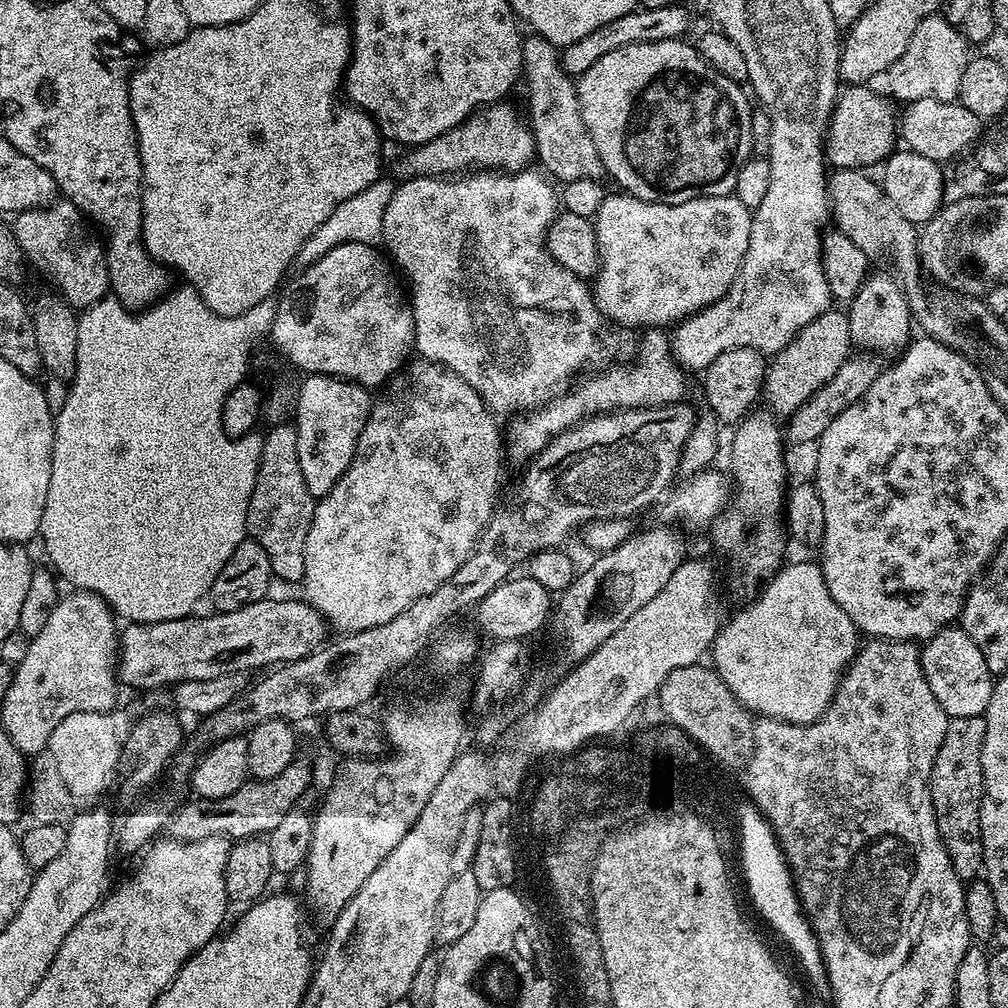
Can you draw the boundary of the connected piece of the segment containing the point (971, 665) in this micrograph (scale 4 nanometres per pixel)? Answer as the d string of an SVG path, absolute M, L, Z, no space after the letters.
M949 626L939 636L933 636L927 641L922 648L922 663L930 690L934 690L934 698L938 698L949 718L984 715L992 698L994 673L988 669L986 658L982 658L982 650L974 646L974 638L970 638L963 627Z

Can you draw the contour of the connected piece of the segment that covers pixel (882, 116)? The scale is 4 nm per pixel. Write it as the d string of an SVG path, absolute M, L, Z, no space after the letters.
M849 85L841 91L830 119L825 155L835 168L871 169L892 155L898 144L900 112L895 101L873 92L869 85Z

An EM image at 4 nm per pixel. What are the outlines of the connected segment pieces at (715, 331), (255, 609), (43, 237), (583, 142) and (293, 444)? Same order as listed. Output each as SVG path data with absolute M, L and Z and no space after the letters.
M787 215L776 216L776 220L784 220L786 223L768 224L768 230L765 231L765 228L760 228L760 220L752 216L756 232L750 230L748 236L756 236L756 240L748 240L744 265L730 290L709 308L703 308L675 325L676 333L670 339L670 352L685 369L706 370L714 362L714 358L718 358L718 354L735 348L753 348L765 354L780 352L787 344L789 347L795 341L798 333L808 323L814 322L823 312L829 310L834 297L824 273L822 229L812 228L812 232L808 232L808 228L800 228L798 222Z
M265 598L234 611L212 612L210 616L193 614L170 622L140 620L127 623L118 636L116 672L119 679L136 688L156 690L164 684L172 686L185 680L208 680L236 671L254 672L254 669L264 666L270 668L292 663L315 652L325 643L327 623L308 601L272 599Z
M60 198L47 206L27 208L24 212L15 213L11 225L25 257L31 263L33 260L52 279L53 286L57 288L53 289L60 299L72 305L73 309L89 308L109 295L108 257L105 245L101 241L99 244L88 233L89 225L85 217L69 200Z
M535 34L525 35L522 58L522 80L528 83L528 108L532 111L530 127L536 140L539 167L553 181L564 184L578 178L600 180L605 175L604 164L594 147L594 138L590 138L590 130L586 130L586 122L582 122L576 86L573 77L564 70L557 45Z
M276 422L271 425L272 429L263 433L264 445L260 451L260 465L256 475L256 485L250 494L248 513L246 514L247 535L266 550L270 558L272 575L277 581L296 580L303 581L304 567L306 566L306 534L310 534L310 522L314 518L316 500L310 494L306 486L306 478L302 478L302 466L298 462L298 434L296 425L292 422Z

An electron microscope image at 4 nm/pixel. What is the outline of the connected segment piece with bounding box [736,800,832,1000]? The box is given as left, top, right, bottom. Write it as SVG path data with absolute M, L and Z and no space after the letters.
M745 800L736 813L738 843L740 845L741 871L748 892L759 917L767 922L789 943L789 948L796 954L799 967L805 973L807 983L814 986L815 992L824 1000L829 999L832 990L829 985L824 955L817 940L816 932L803 911L803 904L795 890L791 868L780 848L776 833L760 808L750 800Z

